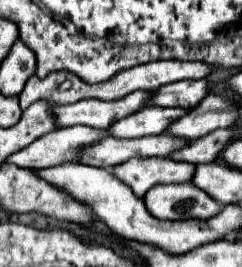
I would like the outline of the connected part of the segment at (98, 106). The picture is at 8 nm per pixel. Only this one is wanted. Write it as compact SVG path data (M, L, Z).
M134 91L124 99L116 101L100 101L100 99L84 99L72 105L60 105L56 107L56 119L58 125L70 127L70 125L88 125L94 129L108 129L116 121L136 113L140 107L150 101L154 93L150 91Z

